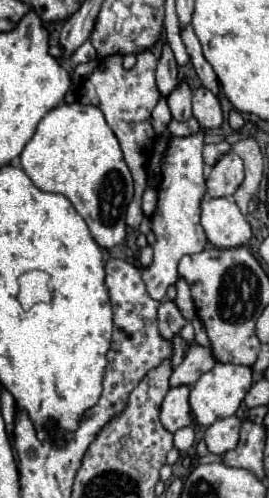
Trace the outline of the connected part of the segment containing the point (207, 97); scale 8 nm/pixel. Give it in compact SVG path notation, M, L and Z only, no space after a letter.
M199 87L193 93L193 117L199 121L203 129L213 129L223 123L219 99L205 87Z

